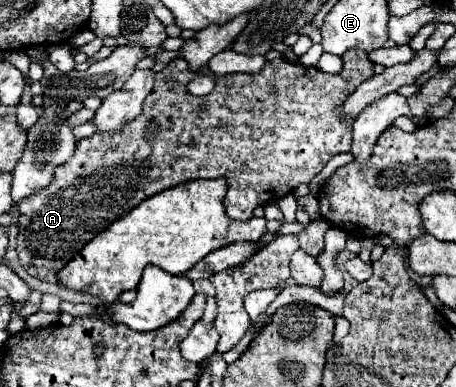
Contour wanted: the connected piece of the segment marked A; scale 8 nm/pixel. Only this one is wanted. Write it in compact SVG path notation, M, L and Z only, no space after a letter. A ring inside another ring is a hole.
M351 49L343 57L343 71L339 75L327 75L317 67L305 67L291 61L267 61L261 73L229 73L217 77L209 67L197 73L187 71L183 57L175 57L169 65L155 75L155 89L147 95L143 103L143 113L135 117L121 133L95 133L93 137L81 139L75 153L67 165L55 169L51 185L35 197L25 197L19 203L19 235L17 253L23 269L41 279L57 281L57 271L75 257L85 243L89 243L97 233L107 229L113 221L129 213L141 201L193 179L227 179L229 193L225 199L225 213L229 219L247 221L253 217L257 205L267 205L279 201L283 195L295 191L299 183L309 183L331 157L351 151L351 127L343 123L341 105L345 97L355 91L365 79L375 75L373 61L361 49ZM197 75L211 75L215 89L211 95L195 97L183 85ZM165 81L175 81L175 87L167 87ZM155 119L159 123L159 135L153 141L145 141L145 123Z

